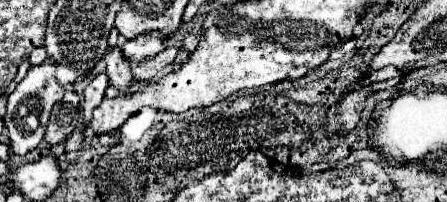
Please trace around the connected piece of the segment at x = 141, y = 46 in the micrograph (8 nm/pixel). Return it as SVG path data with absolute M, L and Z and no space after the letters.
M144 34L144 38L126 40L122 46L122 54L126 60L142 62L154 58L164 48L166 48L166 38L158 38L158 34Z

